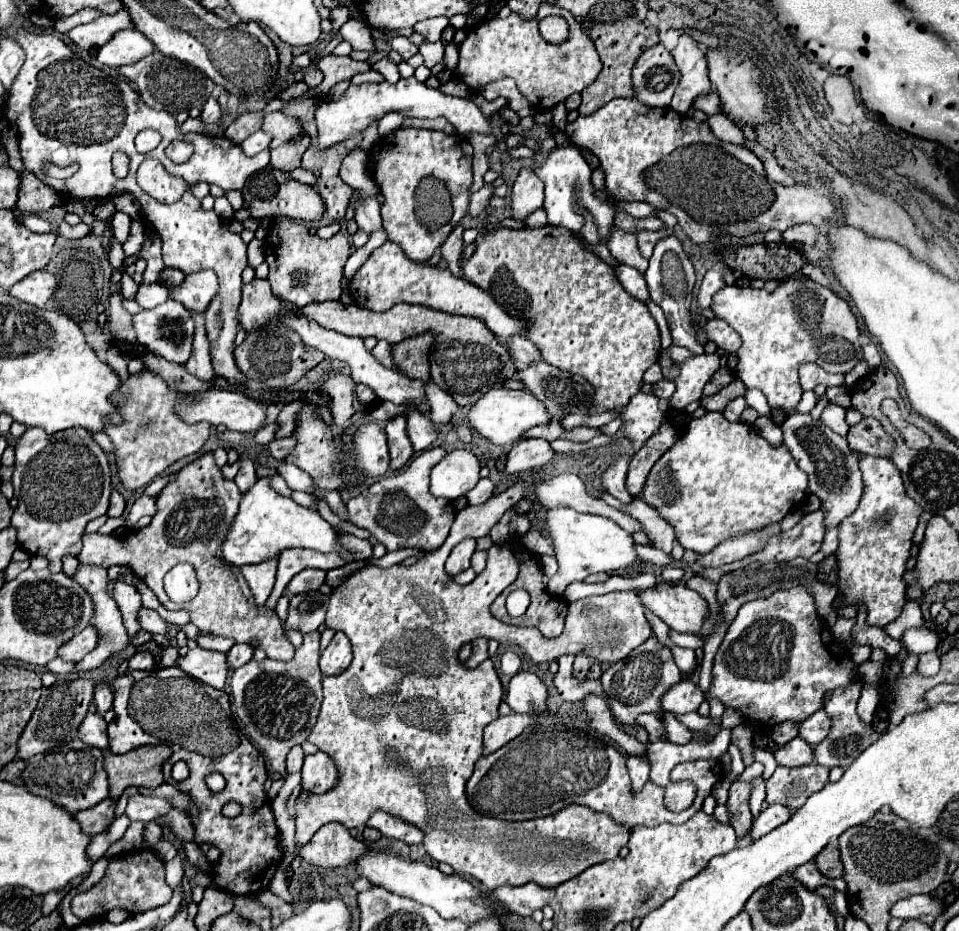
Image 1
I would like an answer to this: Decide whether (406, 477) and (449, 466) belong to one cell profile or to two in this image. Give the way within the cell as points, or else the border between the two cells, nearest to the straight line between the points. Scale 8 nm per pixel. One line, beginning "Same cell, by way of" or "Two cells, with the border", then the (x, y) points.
Two cells, with the border (447, 452), (445, 457), (440, 462), (437, 462), (431, 470), (430, 491), (433, 496), (452, 501)

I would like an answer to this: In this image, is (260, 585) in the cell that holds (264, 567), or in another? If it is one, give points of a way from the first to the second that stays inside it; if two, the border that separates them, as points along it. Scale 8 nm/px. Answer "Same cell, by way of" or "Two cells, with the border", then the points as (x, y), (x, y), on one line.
Same cell, by way of (262, 576)

